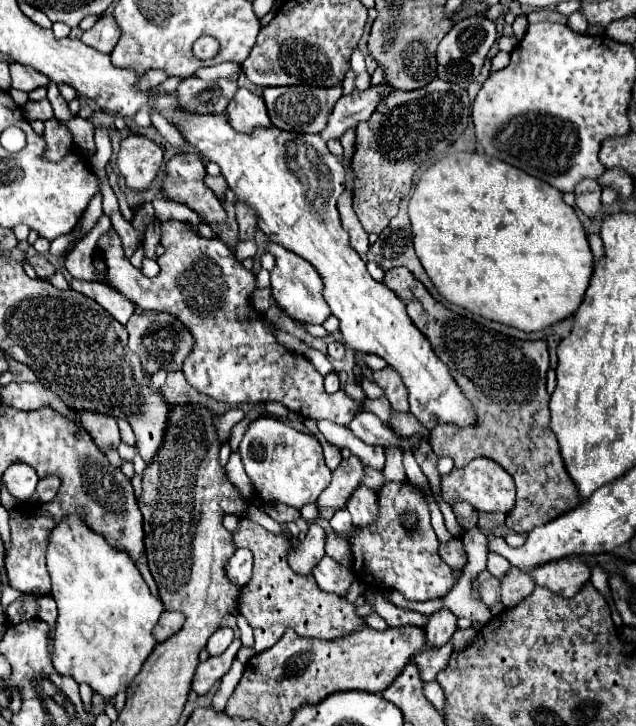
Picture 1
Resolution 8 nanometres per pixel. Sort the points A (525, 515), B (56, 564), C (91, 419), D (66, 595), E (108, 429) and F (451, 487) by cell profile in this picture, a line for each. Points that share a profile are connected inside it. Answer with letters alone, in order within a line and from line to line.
A
B D
C E
F

